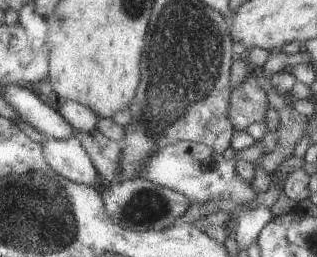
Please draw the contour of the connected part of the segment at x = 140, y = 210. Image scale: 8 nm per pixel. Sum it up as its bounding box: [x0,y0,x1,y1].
[103,177,192,232]

